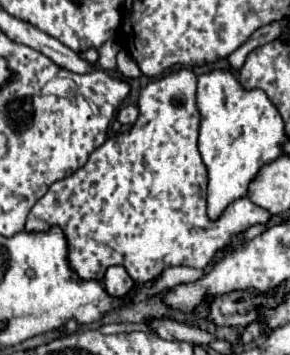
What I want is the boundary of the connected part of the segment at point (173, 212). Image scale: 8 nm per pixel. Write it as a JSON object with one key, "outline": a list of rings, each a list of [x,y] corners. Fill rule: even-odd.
{"outline":[[[180,69],[180,71],[174,71],[170,73],[168,77],[160,79],[160,81],[152,81],[148,83],[142,91],[140,91],[140,99],[138,99],[138,109],[140,109],[140,115],[138,115],[138,121],[132,125],[132,129],[128,133],[120,133],[118,137],[110,137],[104,141],[102,147],[98,147],[88,163],[84,167],[80,167],[78,171],[74,171],[72,175],[68,175],[66,179],[60,179],[56,181],[48,193],[36,201],[36,205],[32,207],[30,215],[28,215],[28,221],[26,221],[26,229],[28,233],[42,233],[42,231],[48,231],[50,227],[60,227],[66,235],[66,241],[68,241],[68,265],[72,271],[76,271],[76,275],[84,281],[88,279],[94,279],[94,281],[102,281],[104,279],[104,273],[110,265],[122,265],[130,277],[138,283],[148,283],[148,281],[154,281],[164,269],[168,267],[176,267],[176,265],[186,265],[186,267],[194,267],[194,269],[204,269],[216,255],[216,251],[224,249],[232,239],[236,239],[240,233],[244,233],[250,225],[256,225],[256,223],[266,223],[270,219],[270,213],[258,205],[254,205],[250,199],[242,199],[240,201],[240,207],[228,207],[222,217],[218,219],[218,223],[212,223],[206,215],[206,167],[202,163],[202,157],[198,153],[198,131],[200,131],[200,113],[198,113],[198,107],[196,107],[196,75],[190,71],[190,69]]]}

